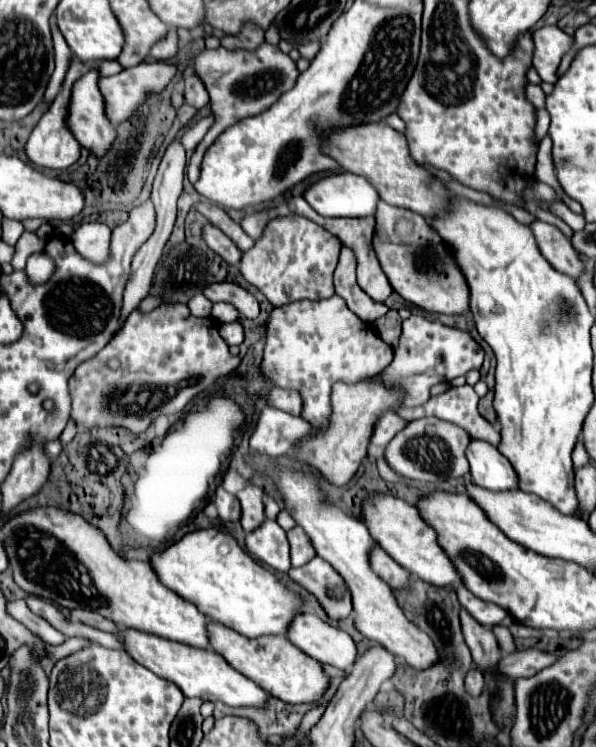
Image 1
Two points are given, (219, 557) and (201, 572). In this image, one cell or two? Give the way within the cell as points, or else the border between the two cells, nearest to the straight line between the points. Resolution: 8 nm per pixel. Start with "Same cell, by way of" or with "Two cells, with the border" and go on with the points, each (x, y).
Same cell, by way of (209, 562)

